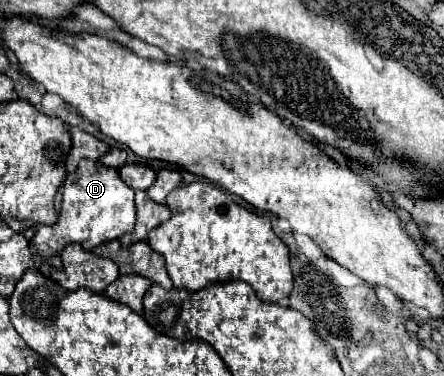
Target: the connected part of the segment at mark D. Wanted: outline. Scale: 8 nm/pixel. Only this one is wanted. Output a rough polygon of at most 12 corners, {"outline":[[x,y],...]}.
{"outline":[[85,159],[63,183],[59,219],[29,241],[35,255],[85,251],[131,233],[133,189]]}

